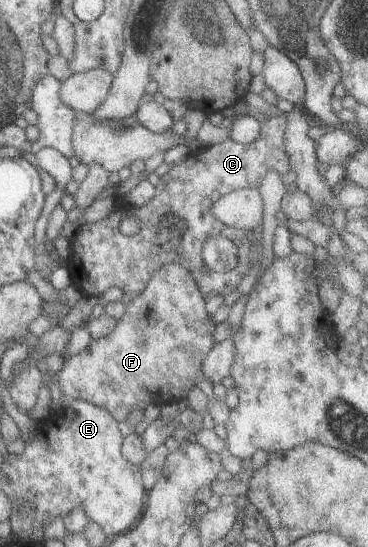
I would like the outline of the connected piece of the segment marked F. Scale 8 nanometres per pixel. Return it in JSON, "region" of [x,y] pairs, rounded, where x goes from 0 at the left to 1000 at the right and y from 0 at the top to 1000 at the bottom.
{"region":[[[457,479],[446,486],[432,488],[424,495],[416,495],[391,528],[386,528],[380,536],[361,539],[353,550],[342,554],[340,570],[332,574],[332,580],[313,585],[313,596],[293,612],[266,618],[264,622],[247,622],[242,631],[215,647],[201,647],[177,654],[166,675],[152,682],[125,682],[125,686],[114,686],[114,697],[125,704],[136,704],[139,709],[158,707],[158,715],[190,731],[228,731],[261,744],[280,744],[318,771],[337,770],[361,744],[391,748],[405,737],[432,737],[435,733],[443,737],[462,737],[462,733],[486,733],[503,726],[503,718],[527,706],[533,689],[549,687],[541,671],[549,654],[582,631],[579,620],[573,618],[582,596],[584,592],[576,589],[573,578],[560,572],[554,543],[535,527],[516,497],[486,481]]]}

